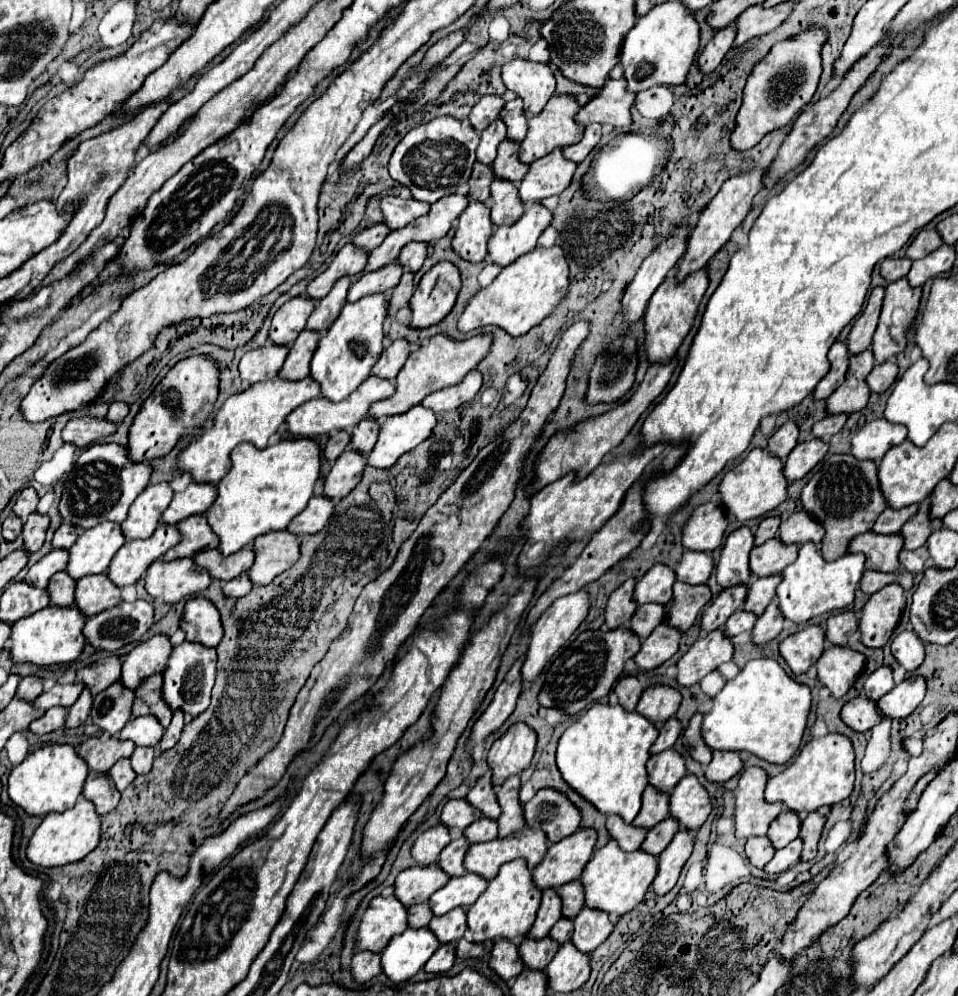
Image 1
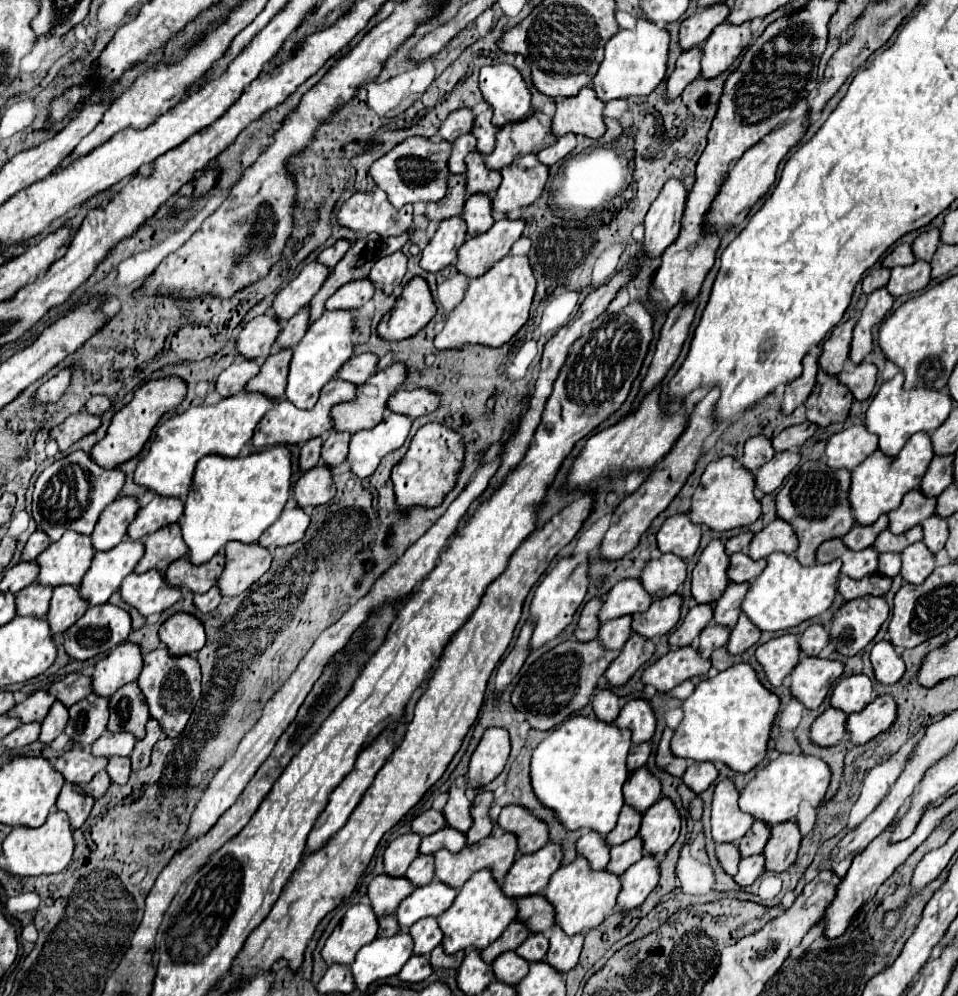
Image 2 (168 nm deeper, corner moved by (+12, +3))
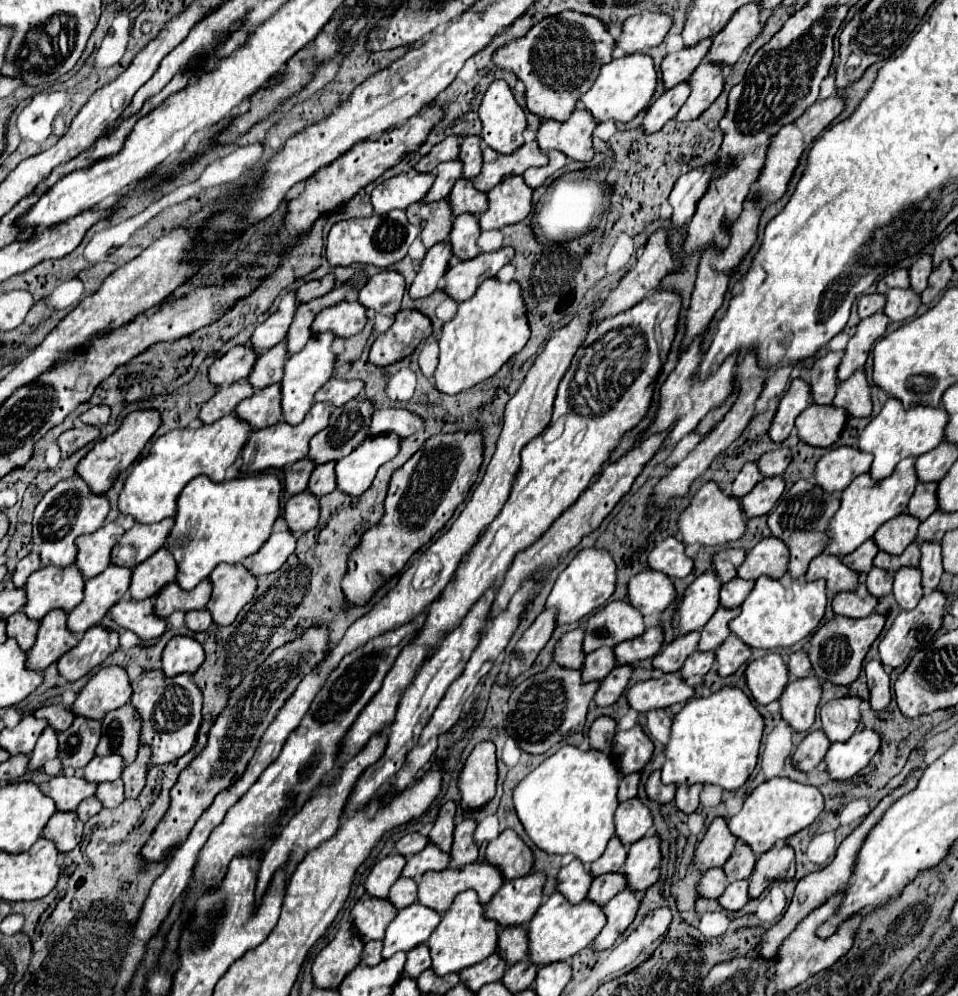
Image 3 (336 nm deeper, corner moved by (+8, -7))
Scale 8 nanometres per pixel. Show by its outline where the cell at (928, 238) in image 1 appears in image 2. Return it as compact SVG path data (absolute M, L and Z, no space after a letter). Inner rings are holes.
M901 244L897 246L891 254L887 254L881 262L881 266L885 268L895 268L895 266L911 266L915 262L913 258L913 252L911 252L911 246L909 244Z

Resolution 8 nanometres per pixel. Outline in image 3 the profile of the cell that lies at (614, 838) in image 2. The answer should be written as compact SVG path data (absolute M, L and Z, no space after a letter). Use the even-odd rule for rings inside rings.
M615 836L613 840L609 840L603 856L597 858L593 864L589 864L589 870L593 872L593 876L605 874L605 872L619 872L619 868L625 864L625 856L627 856L627 848Z

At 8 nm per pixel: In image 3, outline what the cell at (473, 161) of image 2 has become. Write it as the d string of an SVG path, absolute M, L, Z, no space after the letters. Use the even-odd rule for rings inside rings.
M465 178L457 180L457 184L453 186L449 194L449 202L451 202L455 216L465 214L465 212L481 214L489 206L487 194L477 192L477 188L473 188L473 180L465 180Z

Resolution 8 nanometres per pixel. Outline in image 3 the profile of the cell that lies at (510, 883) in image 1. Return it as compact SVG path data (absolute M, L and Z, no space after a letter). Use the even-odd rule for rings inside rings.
M471 890L461 892L455 898L453 906L443 914L441 924L427 940L431 958L433 958L431 968L435 970L437 976L445 976L449 972L459 972L463 968L479 964L481 960L485 960L497 950L497 932L499 932L499 924L485 916L485 910L479 904L477 892L471 892Z

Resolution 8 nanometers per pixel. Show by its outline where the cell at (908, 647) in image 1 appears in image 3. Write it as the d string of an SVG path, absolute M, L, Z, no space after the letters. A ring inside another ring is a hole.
M869 660L865 664L865 674L867 674L867 686L871 690L871 708L873 710L883 710L891 702L891 678L881 664L881 660Z

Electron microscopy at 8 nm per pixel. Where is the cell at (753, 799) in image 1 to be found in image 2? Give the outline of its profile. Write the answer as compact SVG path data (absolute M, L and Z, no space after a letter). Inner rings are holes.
M731 780L717 784L711 804L711 836L715 844L737 844L753 824L753 818L741 814L737 798L739 792Z

